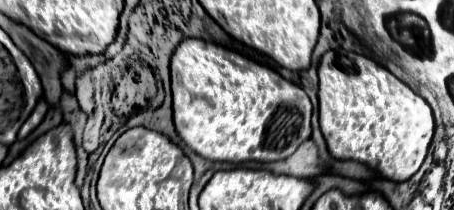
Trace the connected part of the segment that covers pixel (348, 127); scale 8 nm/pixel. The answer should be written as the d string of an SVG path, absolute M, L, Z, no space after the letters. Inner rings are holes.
M327 51L317 71L319 121L331 157L365 163L391 181L411 179L425 161L435 133L435 119L427 101L393 73L353 51Z

